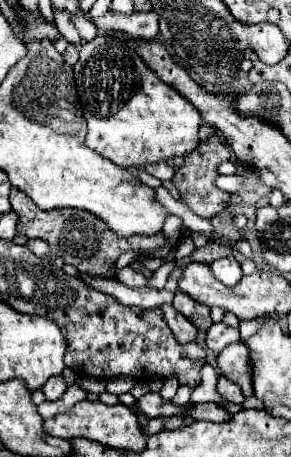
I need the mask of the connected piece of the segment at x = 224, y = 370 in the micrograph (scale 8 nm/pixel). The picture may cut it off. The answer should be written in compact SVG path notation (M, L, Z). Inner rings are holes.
M232 343L230 347L226 347L226 351L222 351L216 359L218 363L218 371L222 377L230 379L232 383L236 383L244 397L252 395L252 383L250 383L250 359L248 359L246 347L242 343Z

